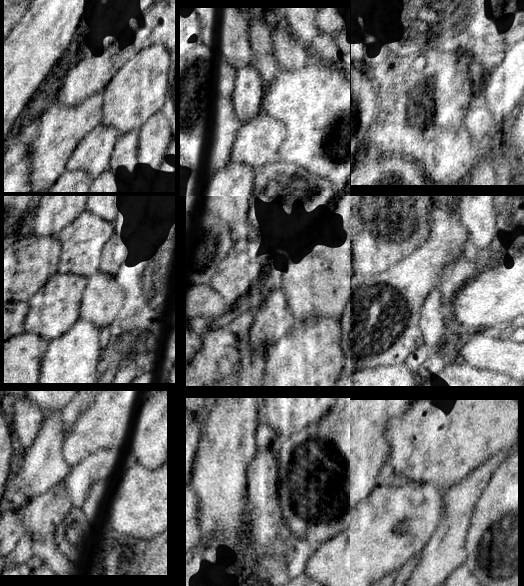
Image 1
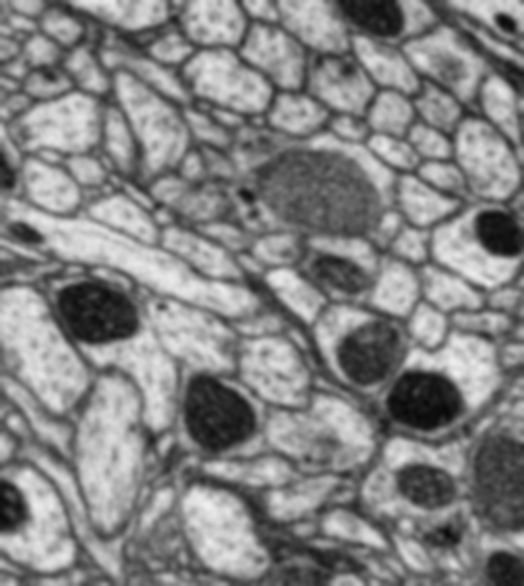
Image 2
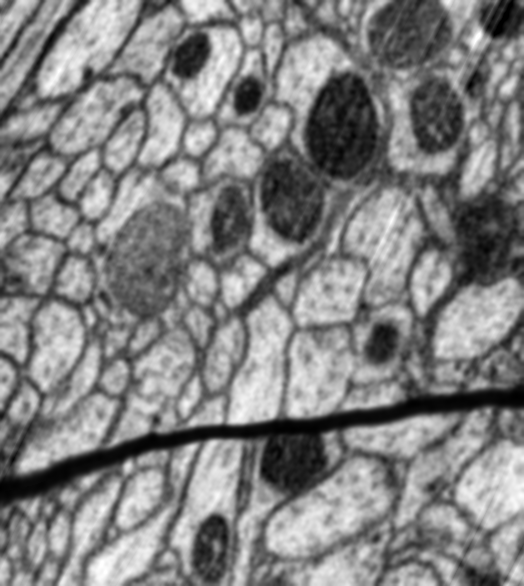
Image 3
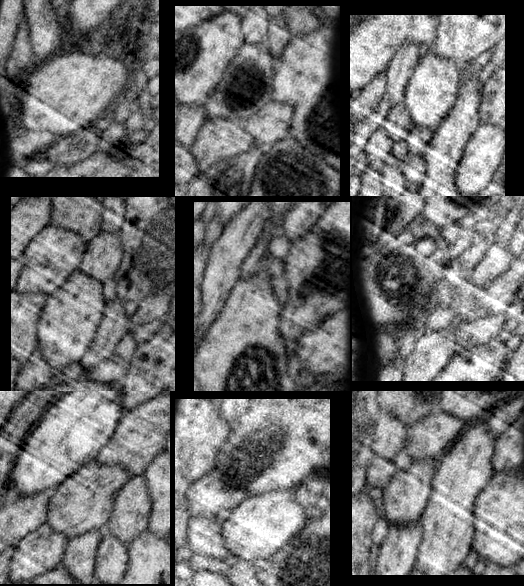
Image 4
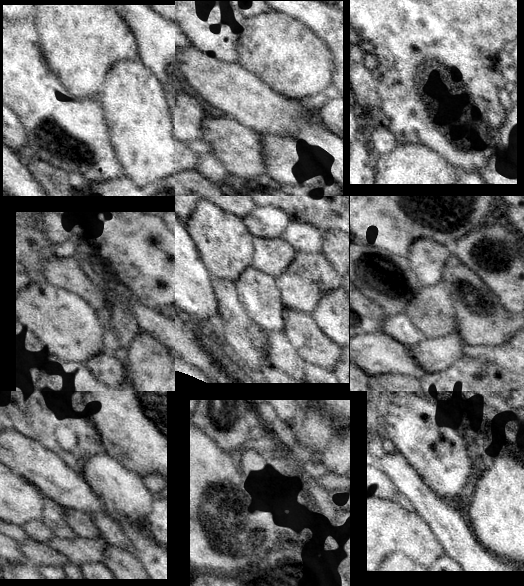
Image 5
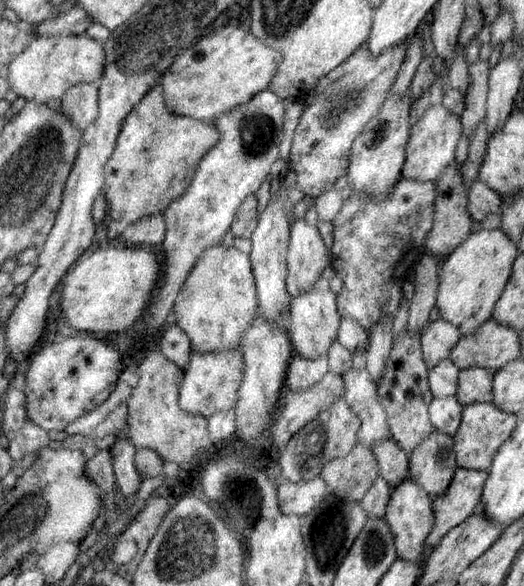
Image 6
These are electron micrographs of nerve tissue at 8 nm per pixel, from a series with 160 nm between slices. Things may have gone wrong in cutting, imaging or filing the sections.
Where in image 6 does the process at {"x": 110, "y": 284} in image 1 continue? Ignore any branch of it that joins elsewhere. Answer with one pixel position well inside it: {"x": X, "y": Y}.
{"x": 438, "y": 339}

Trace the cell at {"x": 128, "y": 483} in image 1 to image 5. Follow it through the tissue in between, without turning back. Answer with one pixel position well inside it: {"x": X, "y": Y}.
{"x": 124, "y": 496}

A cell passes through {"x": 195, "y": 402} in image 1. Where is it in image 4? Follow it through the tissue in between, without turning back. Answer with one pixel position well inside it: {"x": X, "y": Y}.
{"x": 407, "y": 493}

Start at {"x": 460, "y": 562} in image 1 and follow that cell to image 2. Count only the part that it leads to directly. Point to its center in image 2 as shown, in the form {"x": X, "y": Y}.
{"x": 108, "y": 555}

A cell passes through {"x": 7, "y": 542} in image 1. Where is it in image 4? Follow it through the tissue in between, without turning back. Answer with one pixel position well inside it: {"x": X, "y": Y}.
{"x": 370, "y": 97}

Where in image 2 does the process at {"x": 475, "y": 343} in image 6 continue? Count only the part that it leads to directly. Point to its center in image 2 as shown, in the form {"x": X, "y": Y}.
{"x": 390, "y": 112}

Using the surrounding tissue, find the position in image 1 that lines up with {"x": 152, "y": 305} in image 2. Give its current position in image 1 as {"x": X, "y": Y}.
{"x": 286, "y": 409}

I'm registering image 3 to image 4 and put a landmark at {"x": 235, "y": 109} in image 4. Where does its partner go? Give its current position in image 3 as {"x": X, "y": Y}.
{"x": 234, "y": 102}

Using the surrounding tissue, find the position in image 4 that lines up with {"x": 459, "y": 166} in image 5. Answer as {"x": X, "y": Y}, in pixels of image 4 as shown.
{"x": 197, "y": 469}

